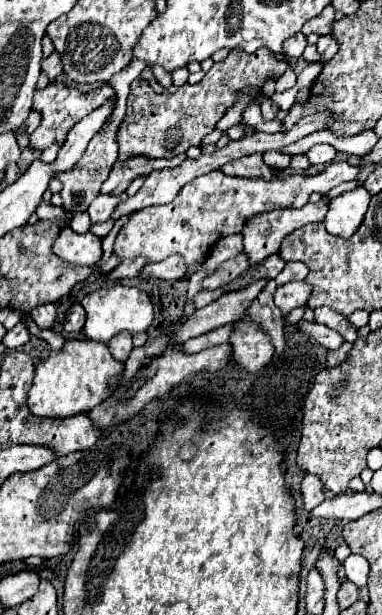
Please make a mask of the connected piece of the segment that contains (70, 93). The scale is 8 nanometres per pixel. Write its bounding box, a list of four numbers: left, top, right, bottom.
[30,83,114,163]

